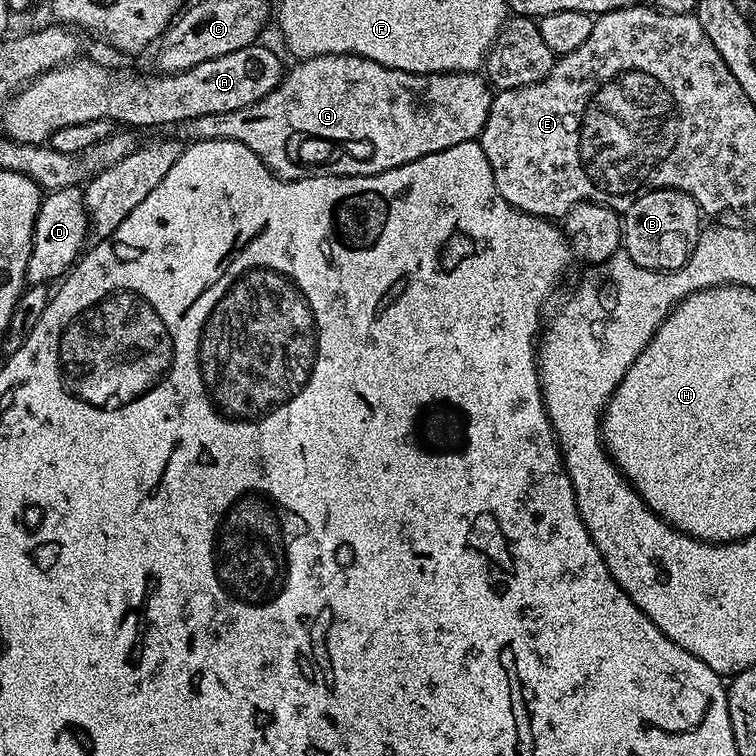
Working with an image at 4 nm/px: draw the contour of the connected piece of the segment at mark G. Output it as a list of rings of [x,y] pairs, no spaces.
[[[330,54],[329,56],[315,56],[309,60],[301,60],[293,63],[293,68],[289,67],[285,71],[284,76],[280,79],[280,85],[274,90],[270,90],[270,94],[266,94],[266,98],[262,98],[258,102],[254,102],[250,106],[242,106],[242,110],[234,110],[233,112],[223,112],[222,114],[202,114],[202,118],[190,118],[183,120],[180,124],[175,125],[175,139],[181,142],[195,142],[198,140],[233,140],[234,142],[242,142],[242,146],[250,146],[250,150],[254,150],[254,154],[260,156],[260,161],[271,170],[272,175],[280,180],[294,180],[301,174],[305,176],[369,176],[370,174],[378,174],[385,172],[391,168],[397,168],[403,164],[414,162],[418,158],[426,158],[426,154],[434,154],[446,150],[450,146],[458,146],[467,140],[476,140],[480,135],[480,131],[486,126],[486,118],[490,114],[490,106],[492,105],[493,89],[490,87],[487,79],[480,72],[431,72],[428,76],[415,76],[413,72],[406,70],[394,70],[390,66],[382,66],[378,62],[374,62],[370,58],[362,58],[361,56],[347,56],[346,54]]]

